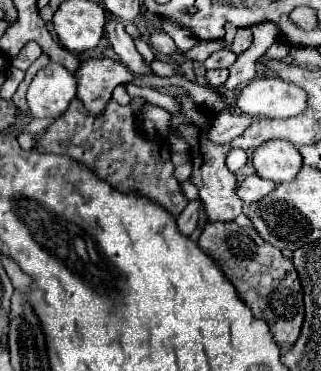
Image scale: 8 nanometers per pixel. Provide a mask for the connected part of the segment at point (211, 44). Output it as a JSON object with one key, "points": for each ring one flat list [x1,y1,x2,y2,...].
{"points":[[220,38,220,40,200,40,200,42,188,52,188,58,204,62,210,54,214,54,214,52,218,52,218,50,224,50,224,48,226,48,224,38]]}

